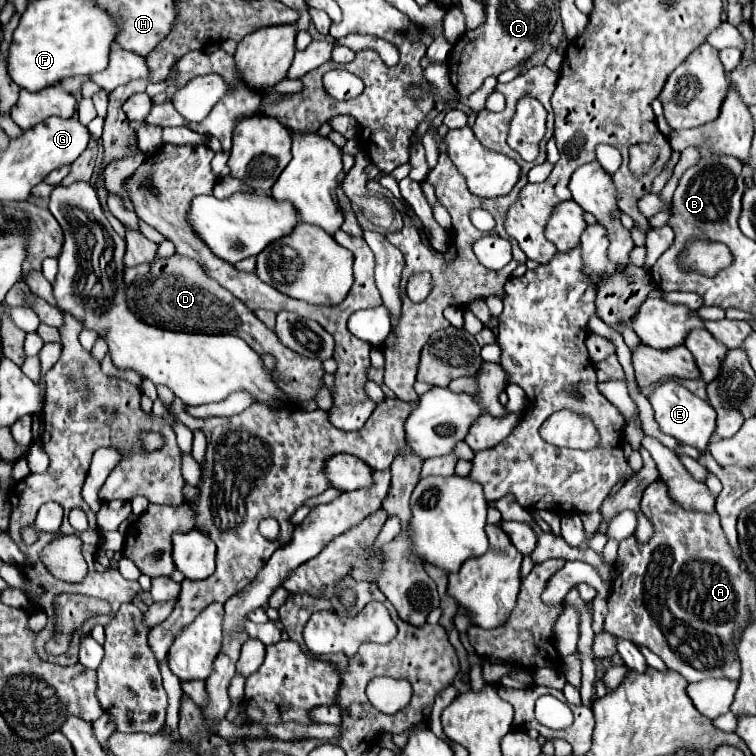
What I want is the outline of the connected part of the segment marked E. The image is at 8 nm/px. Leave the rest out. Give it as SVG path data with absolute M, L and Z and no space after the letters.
M664 379L648 395L648 401L654 409L654 417L656 417L656 423L658 423L662 433L672 435L674 439L678 439L678 443L692 445L700 451L706 451L708 439L716 429L716 411L708 405L708 401L696 397L694 393L690 393L686 387L682 387L680 383L672 381L672 379Z

